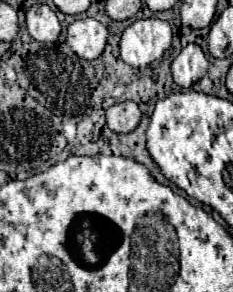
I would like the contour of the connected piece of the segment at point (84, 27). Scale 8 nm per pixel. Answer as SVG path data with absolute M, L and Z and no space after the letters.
M78 18L68 26L66 44L86 60L94 60L102 54L108 40L108 30L94 18Z

